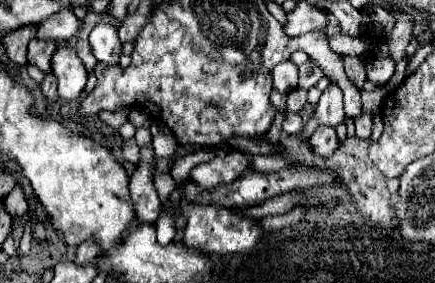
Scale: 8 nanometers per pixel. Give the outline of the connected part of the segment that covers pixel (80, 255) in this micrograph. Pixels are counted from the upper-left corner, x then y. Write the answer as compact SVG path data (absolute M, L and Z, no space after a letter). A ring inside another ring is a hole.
M87 240L85 244L81 244L77 248L77 256L75 256L75 264L89 264L93 260L93 256L97 256L99 248L97 244L93 244L93 240Z

